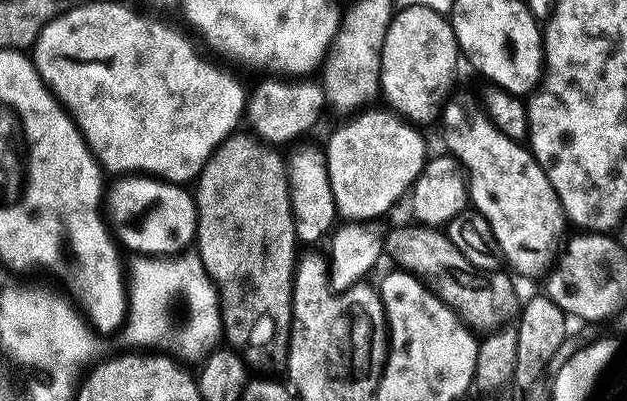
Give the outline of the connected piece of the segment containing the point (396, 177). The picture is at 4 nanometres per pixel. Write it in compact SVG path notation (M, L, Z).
M365 109L354 114L342 127L337 127L329 135L329 144L324 144L325 164L329 174L331 193L335 197L337 214L345 221L373 221L380 215L388 216L393 208L406 198L413 183L421 176L421 170L427 162L425 139L418 128L408 119L401 118L396 111L373 111Z

